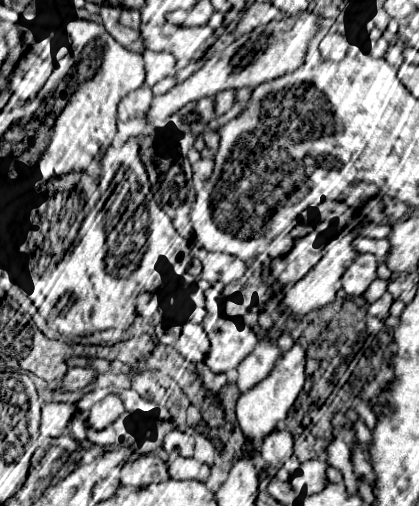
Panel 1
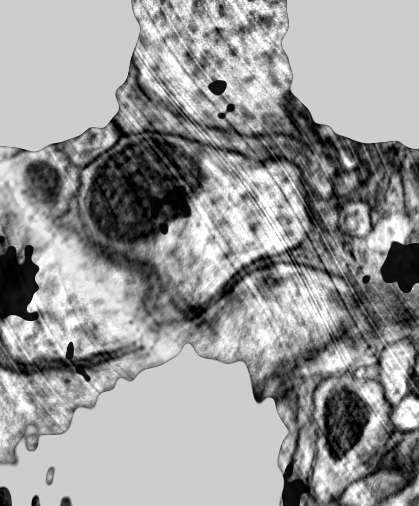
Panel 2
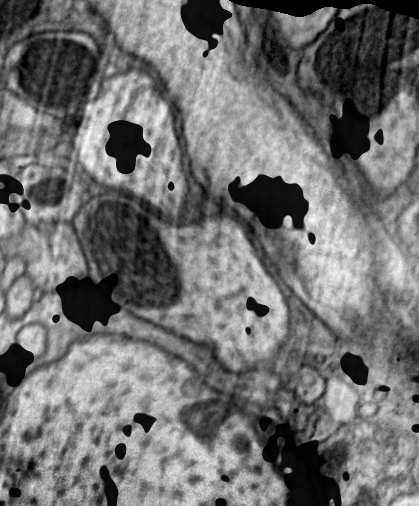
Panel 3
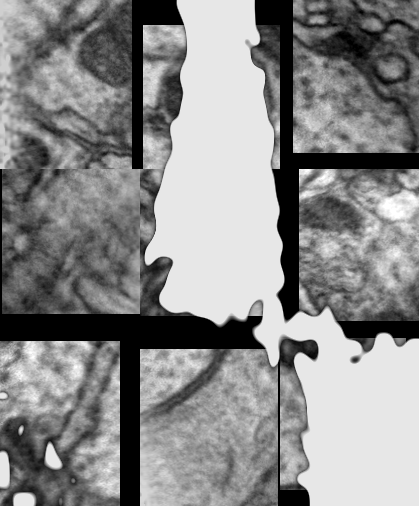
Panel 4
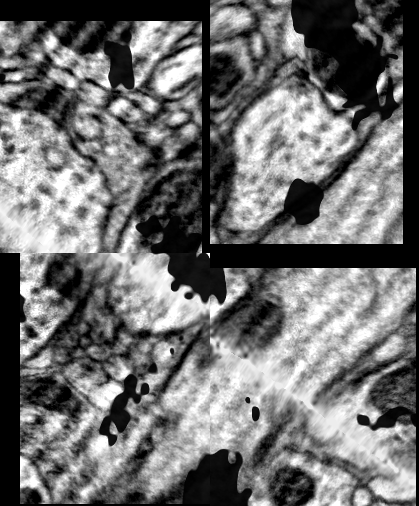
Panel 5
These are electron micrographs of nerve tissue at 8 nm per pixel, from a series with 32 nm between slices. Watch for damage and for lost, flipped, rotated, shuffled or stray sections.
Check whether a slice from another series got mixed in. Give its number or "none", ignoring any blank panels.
1

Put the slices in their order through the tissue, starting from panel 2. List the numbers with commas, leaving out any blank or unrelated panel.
2, 3, 4, 5

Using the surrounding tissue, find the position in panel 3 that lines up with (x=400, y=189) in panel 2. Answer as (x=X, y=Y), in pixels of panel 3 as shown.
(x=324, y=436)

